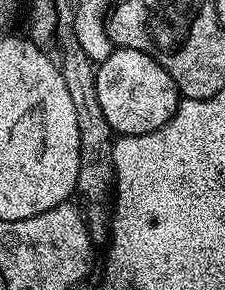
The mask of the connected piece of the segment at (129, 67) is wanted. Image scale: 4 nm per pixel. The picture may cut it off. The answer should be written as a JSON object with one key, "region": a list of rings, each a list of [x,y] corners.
{"region":[[[117,47],[107,61],[96,64],[95,88],[107,125],[118,136],[155,133],[173,120],[179,92],[171,73],[148,51]]]}

